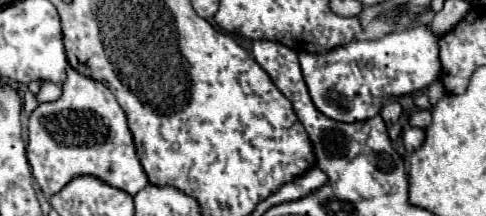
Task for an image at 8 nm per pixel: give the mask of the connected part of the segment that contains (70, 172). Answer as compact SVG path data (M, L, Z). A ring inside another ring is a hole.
M73 68L67 70L63 96L57 102L39 104L27 120L27 132L27 158L33 176L47 198L57 194L77 176L97 176L101 182L129 192L131 196L149 184L137 160L123 108L103 82L87 78Z

